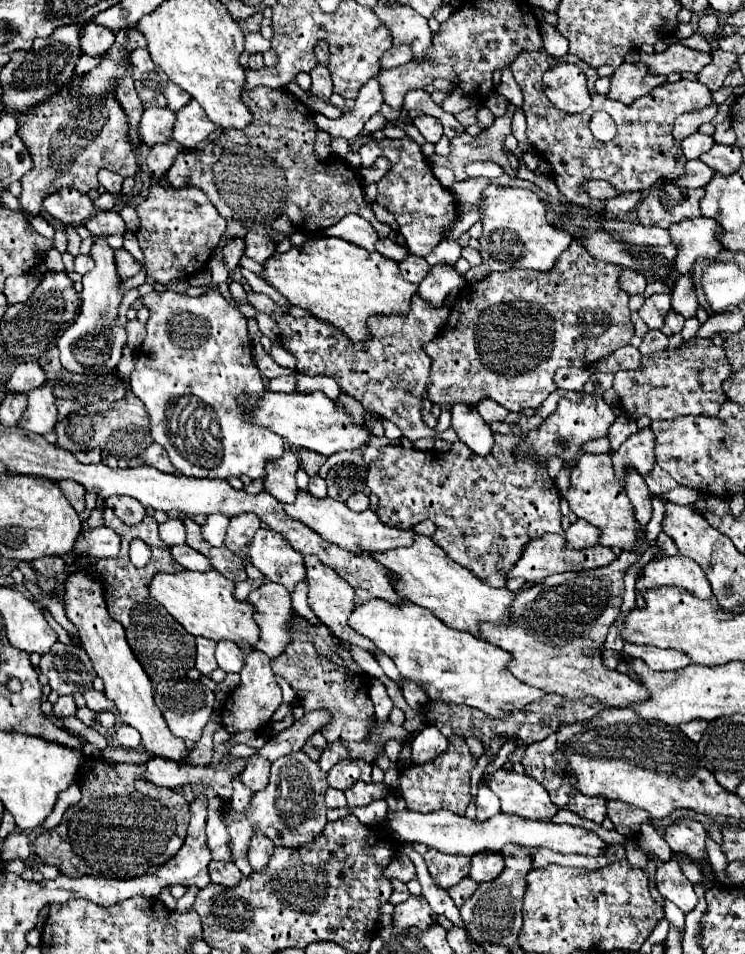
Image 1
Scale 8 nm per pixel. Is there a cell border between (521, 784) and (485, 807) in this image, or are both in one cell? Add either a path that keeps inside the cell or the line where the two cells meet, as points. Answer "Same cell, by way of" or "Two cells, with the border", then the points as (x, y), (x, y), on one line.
Two cells, with the border (484, 779), (487, 786), (489, 786), (489, 788), (492, 789), (492, 791), (497, 795), (497, 798), (500, 798), (501, 812)

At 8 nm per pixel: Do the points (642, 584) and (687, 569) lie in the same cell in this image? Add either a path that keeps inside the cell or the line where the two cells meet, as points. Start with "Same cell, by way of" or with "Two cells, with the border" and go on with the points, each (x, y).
Same cell, by way of (664, 576)

